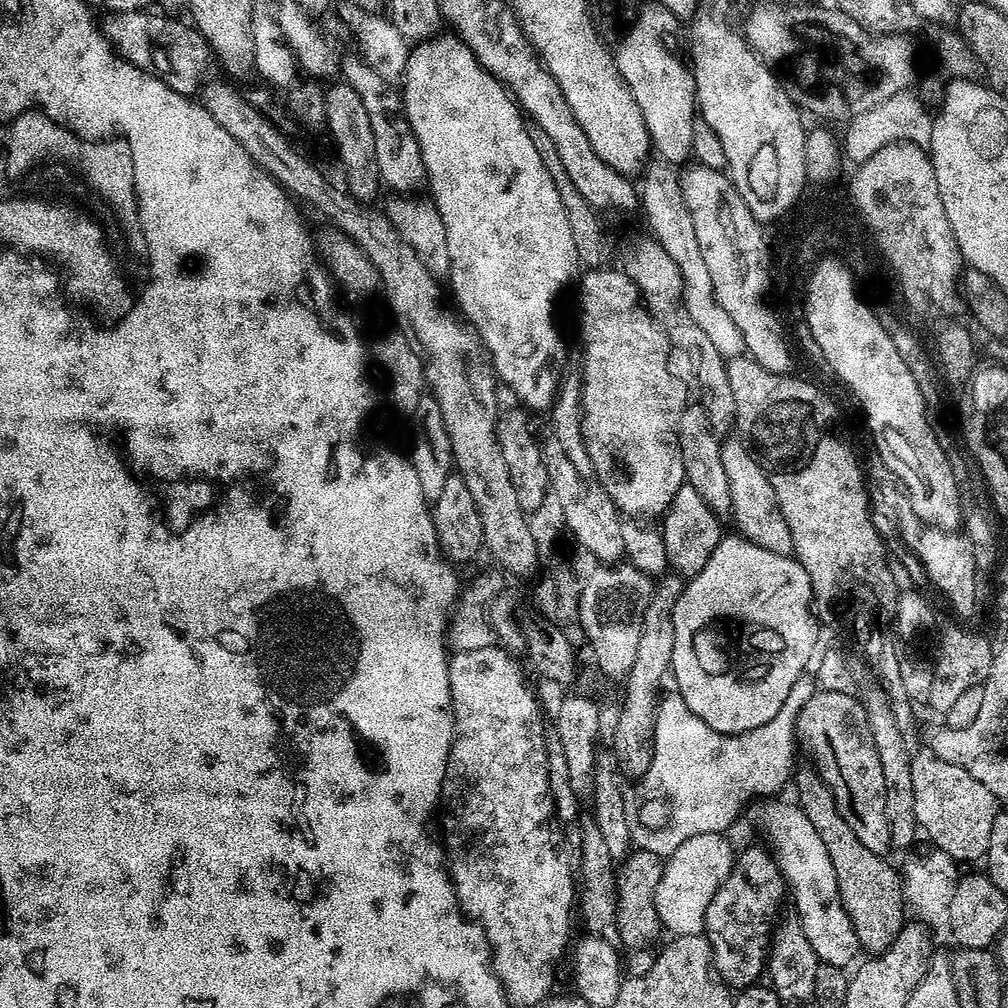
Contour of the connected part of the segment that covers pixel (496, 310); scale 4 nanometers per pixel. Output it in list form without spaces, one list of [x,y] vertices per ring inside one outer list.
[[[455,34],[437,35],[435,38],[417,43],[408,53],[407,64],[402,77],[402,99],[404,113],[414,130],[414,138],[418,138],[418,146],[422,150],[422,162],[426,173],[426,184],[432,187],[431,203],[436,205],[438,214],[446,226],[446,246],[450,246],[450,262],[448,276],[452,280],[452,292],[456,295],[455,303],[462,313],[463,319],[475,328],[484,343],[484,351],[492,361],[493,369],[499,383],[504,384],[517,396],[525,409],[551,409],[556,393],[560,391],[560,381],[565,375],[564,359],[568,352],[564,349],[564,340],[556,329],[556,299],[564,292],[568,283],[578,276],[578,259],[576,257],[573,235],[570,234],[570,222],[566,218],[566,206],[562,206],[562,198],[558,194],[558,186],[554,186],[554,178],[550,178],[550,170],[538,158],[538,150],[534,150],[534,142],[530,142],[528,124],[520,108],[499,80],[495,80],[478,61],[476,55],[469,50],[463,40]]]

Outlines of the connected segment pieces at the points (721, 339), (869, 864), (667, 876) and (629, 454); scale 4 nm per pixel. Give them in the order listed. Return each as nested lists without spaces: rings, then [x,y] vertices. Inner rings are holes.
[[[652,162],[645,167],[642,173],[644,181],[639,181],[638,184],[638,200],[642,208],[644,204],[644,212],[648,215],[648,228],[652,231],[649,233],[659,242],[662,250],[666,250],[670,258],[674,258],[674,266],[678,266],[684,279],[686,306],[694,314],[699,314],[700,325],[702,330],[706,330],[710,342],[714,342],[715,348],[726,358],[741,355],[745,351],[743,334],[715,297],[709,269],[702,259],[697,235],[694,234],[693,219],[690,218],[690,210],[687,209],[686,198],[683,197],[681,177],[672,172],[675,172],[673,165]]]
[[[797,767],[794,772],[796,796],[806,818],[814,822],[814,830],[818,830],[818,838],[826,846],[826,854],[830,854],[830,863],[834,866],[838,878],[840,900],[844,909],[852,919],[854,930],[860,939],[860,947],[870,954],[876,944],[883,944],[886,949],[891,946],[888,936],[892,932],[898,934],[896,920],[906,920],[906,901],[901,889],[901,873],[887,864],[884,856],[874,854],[874,850],[866,850],[862,842],[858,842],[858,834],[850,830],[846,818],[836,808],[836,799],[827,782],[816,773],[815,767]],[[888,920],[888,924],[884,924]]]
[[[718,832],[694,834],[694,838],[686,838],[678,850],[674,850],[664,860],[662,878],[658,878],[658,888],[654,890],[654,906],[658,910],[663,931],[672,936],[686,934],[701,934],[704,930],[706,906],[710,906],[710,898],[719,890],[721,884],[727,881],[734,871],[734,851],[727,835]]]
[[[607,267],[594,268],[585,271],[578,280],[578,285],[580,284],[580,328],[584,331],[585,342],[588,343],[584,348],[584,372],[582,371],[584,445],[590,454],[590,462],[594,462],[594,474],[598,478],[598,482],[602,482],[602,490],[606,490],[608,497],[616,503],[617,508],[625,517],[656,516],[656,518],[660,518],[674,502],[680,487],[686,483],[682,454],[680,453],[680,423],[684,411],[690,407],[690,390],[678,378],[674,378],[668,361],[668,340],[664,336],[664,331],[654,323],[652,315],[642,303],[642,297],[636,288],[636,283],[623,271],[610,271]]]

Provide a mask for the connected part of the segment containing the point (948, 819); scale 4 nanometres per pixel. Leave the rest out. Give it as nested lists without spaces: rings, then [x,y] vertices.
[[[931,747],[915,749],[910,758],[914,812],[921,831],[933,840],[935,849],[944,851],[953,861],[983,859],[988,852],[990,831],[1000,811],[1000,801],[992,791],[985,791],[983,784],[968,770],[939,759]]]

